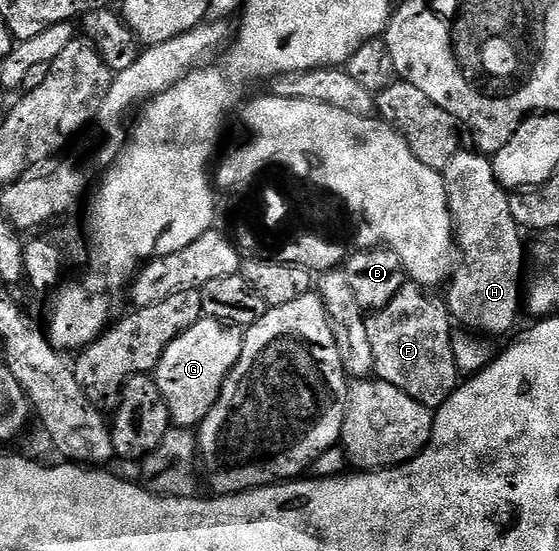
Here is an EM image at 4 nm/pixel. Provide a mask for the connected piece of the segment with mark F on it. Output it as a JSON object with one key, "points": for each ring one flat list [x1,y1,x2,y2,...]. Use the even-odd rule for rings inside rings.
{"points":[[409,281,381,309,374,310,367,318,367,335,370,336,371,351,374,352,374,374,378,380,391,383,407,395,411,395,423,406,436,409,448,401,461,379,455,363,453,345,453,320,444,298,439,299,424,286]]}

